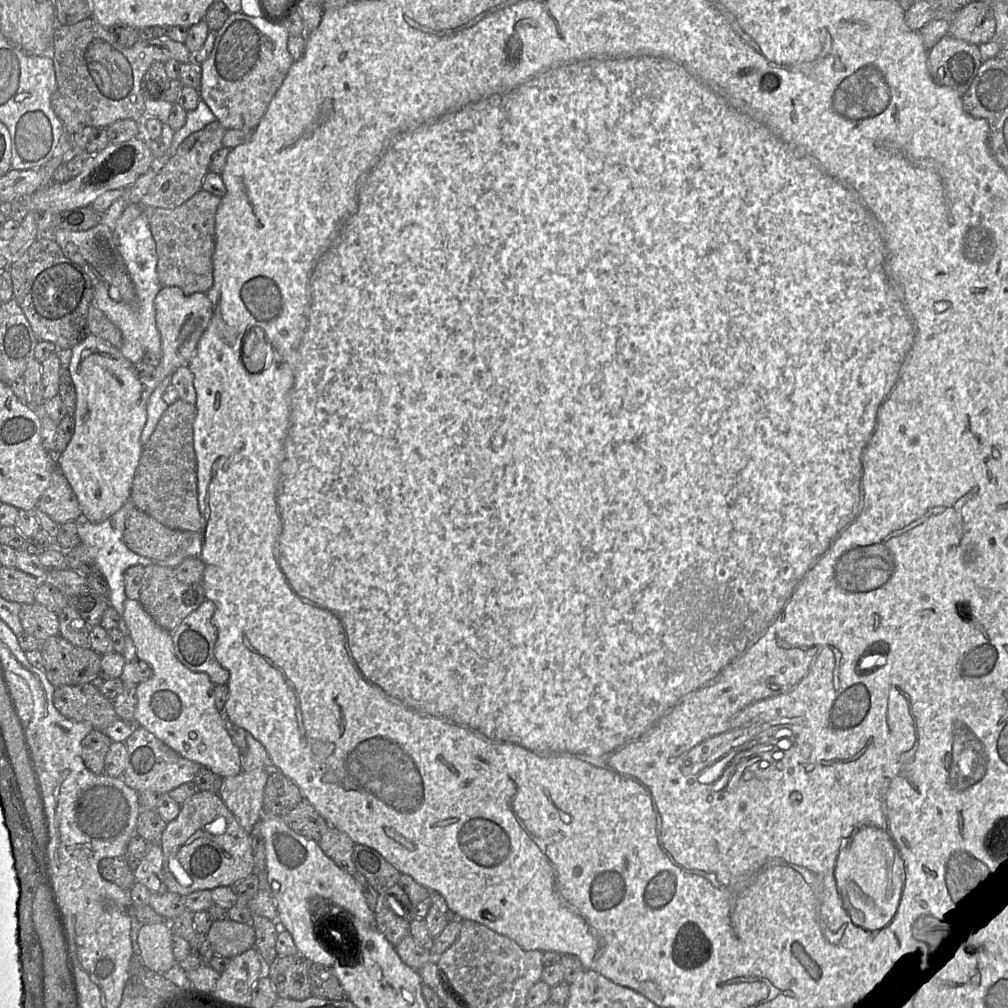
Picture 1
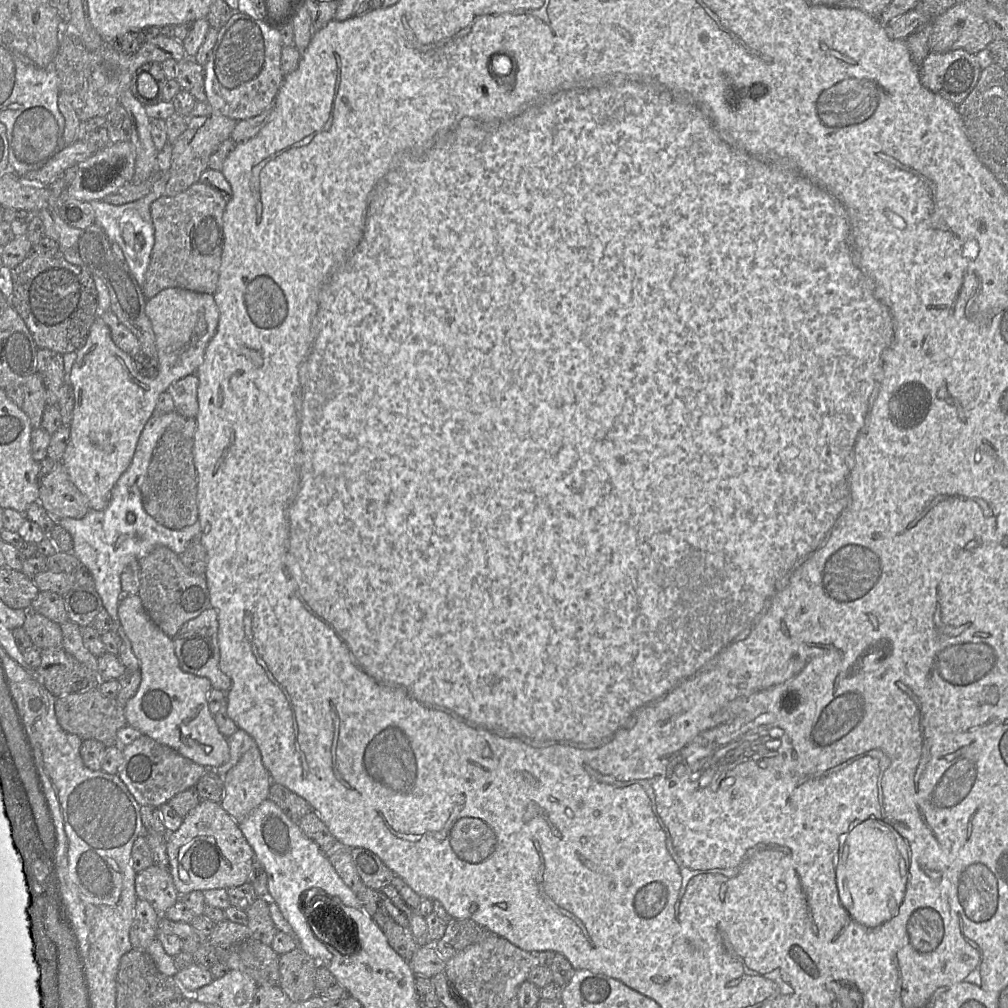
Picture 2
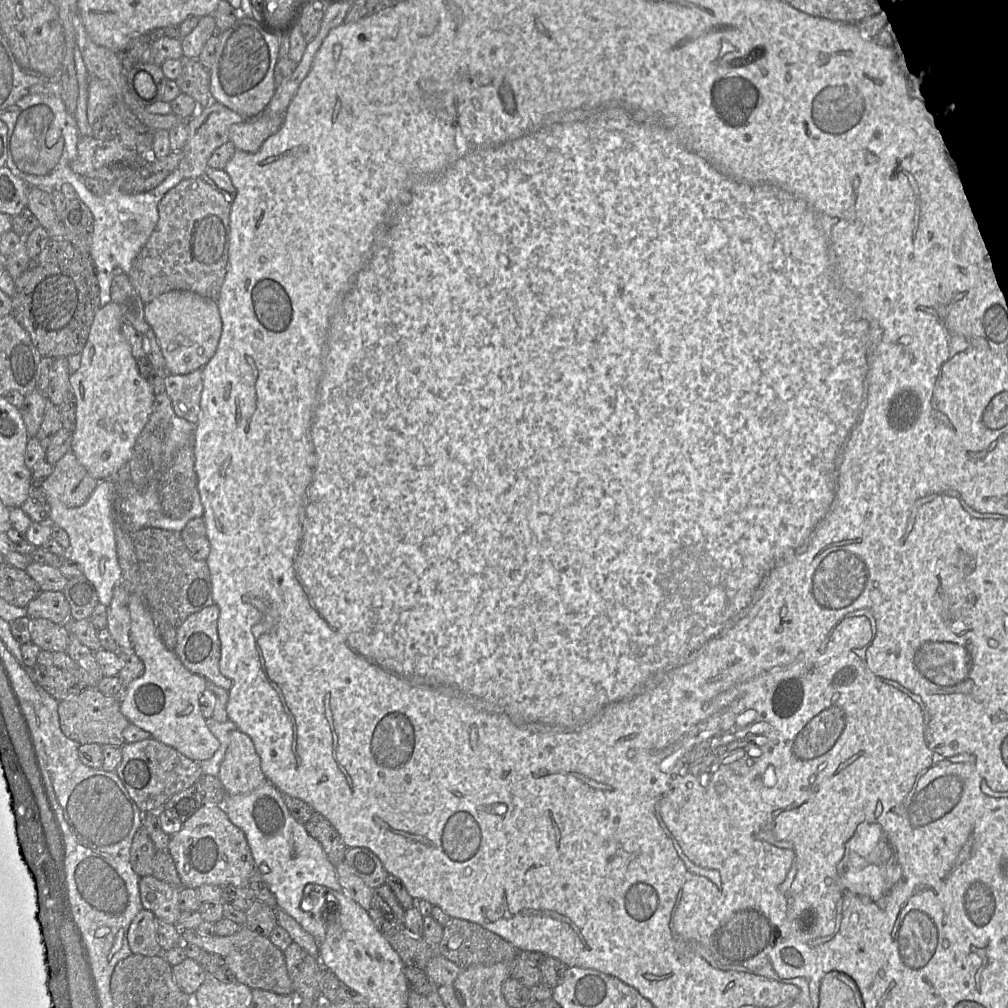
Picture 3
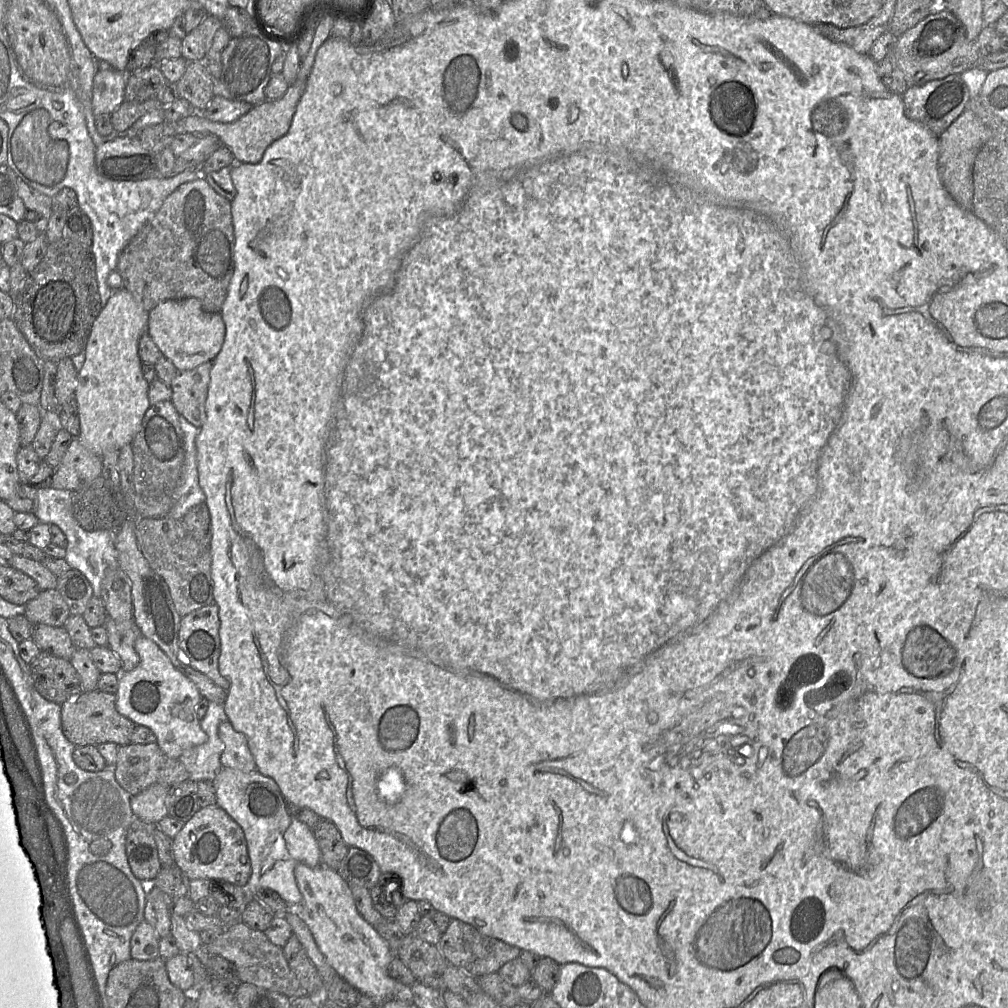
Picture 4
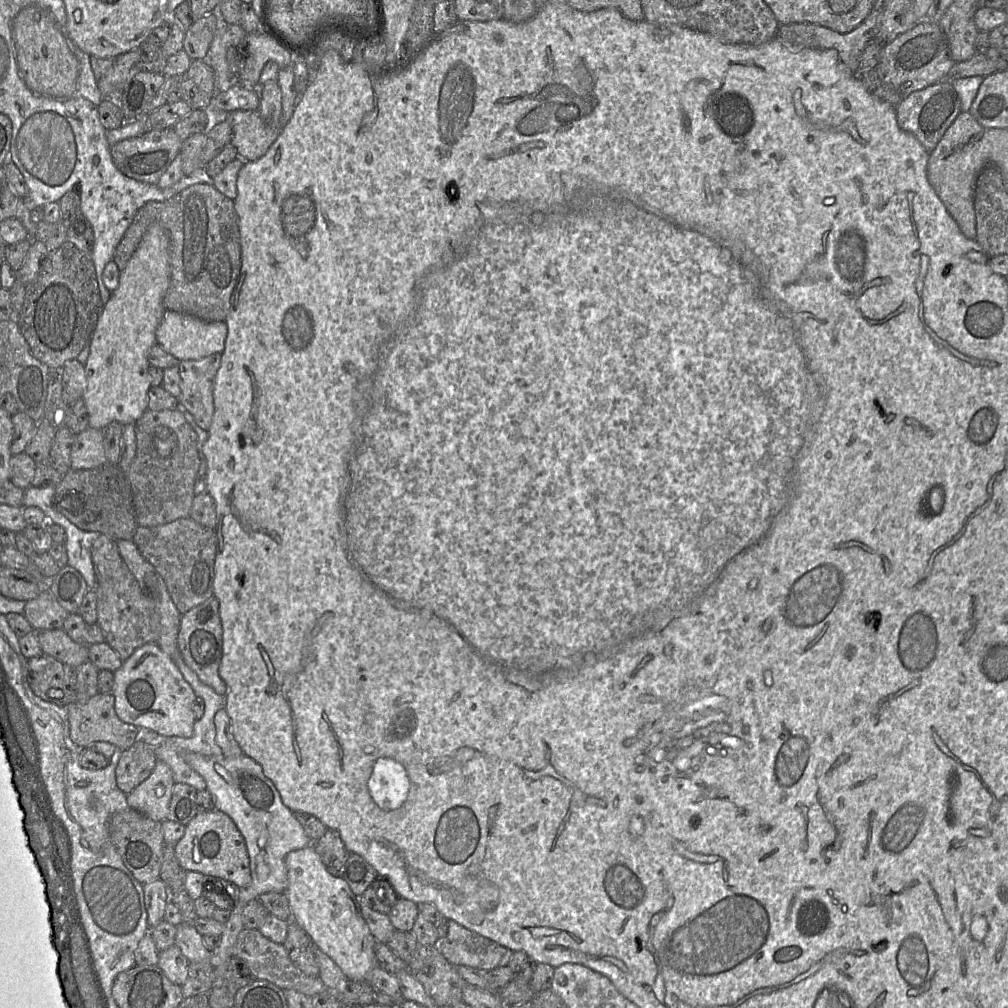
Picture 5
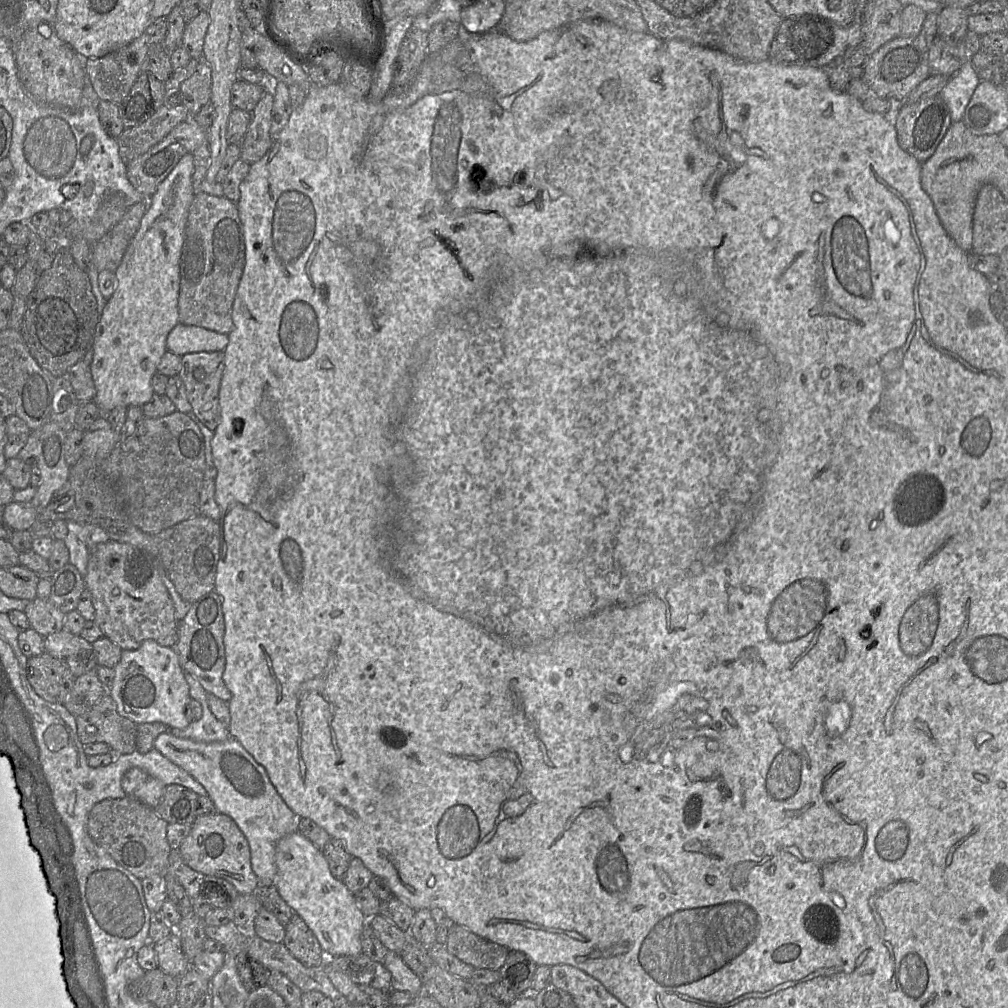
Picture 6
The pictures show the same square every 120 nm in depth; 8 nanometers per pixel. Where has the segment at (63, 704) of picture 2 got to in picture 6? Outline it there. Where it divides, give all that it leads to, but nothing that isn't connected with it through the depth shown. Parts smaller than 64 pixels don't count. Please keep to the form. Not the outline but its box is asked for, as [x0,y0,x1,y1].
[76,694,139,754]

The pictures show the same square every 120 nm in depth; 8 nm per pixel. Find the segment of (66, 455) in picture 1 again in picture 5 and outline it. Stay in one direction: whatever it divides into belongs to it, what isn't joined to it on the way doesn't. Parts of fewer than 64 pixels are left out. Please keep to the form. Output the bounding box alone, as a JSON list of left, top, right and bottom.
[82,223,170,430]

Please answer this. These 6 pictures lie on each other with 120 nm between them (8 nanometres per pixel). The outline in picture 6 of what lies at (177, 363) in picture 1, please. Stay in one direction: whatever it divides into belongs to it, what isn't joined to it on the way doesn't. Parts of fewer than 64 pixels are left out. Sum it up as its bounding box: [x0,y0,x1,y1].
[167,321,228,356]

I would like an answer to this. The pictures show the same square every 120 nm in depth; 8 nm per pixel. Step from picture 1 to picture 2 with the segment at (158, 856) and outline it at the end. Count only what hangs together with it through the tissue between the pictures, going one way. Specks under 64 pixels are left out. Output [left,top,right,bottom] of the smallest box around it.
[135,864,180,915]

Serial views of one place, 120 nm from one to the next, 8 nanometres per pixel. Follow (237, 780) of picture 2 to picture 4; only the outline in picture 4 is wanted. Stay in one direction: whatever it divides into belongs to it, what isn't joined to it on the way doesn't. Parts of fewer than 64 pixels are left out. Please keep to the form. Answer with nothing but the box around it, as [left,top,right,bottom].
[218,720,256,772]

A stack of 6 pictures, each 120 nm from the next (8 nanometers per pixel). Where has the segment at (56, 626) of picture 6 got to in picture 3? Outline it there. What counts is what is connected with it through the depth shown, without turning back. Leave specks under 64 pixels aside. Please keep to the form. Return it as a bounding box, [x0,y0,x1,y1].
[27,591,72,627]

